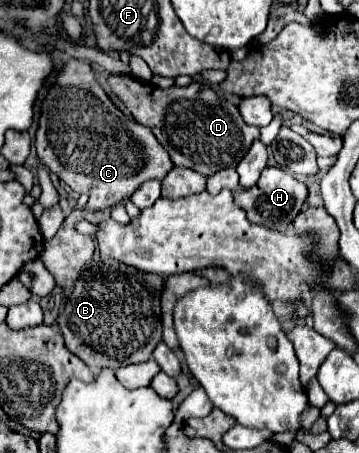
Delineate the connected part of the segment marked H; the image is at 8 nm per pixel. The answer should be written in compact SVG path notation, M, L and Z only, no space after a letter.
M265 167L261 173L261 179L257 181L255 187L249 187L241 193L235 193L235 203L245 209L247 219L251 223L269 227L269 229L277 229L281 233L287 231L287 227L291 227L293 219L299 215L299 211L303 209L305 201L307 201L307 187L305 183L297 181L291 173L279 169L279 167Z

